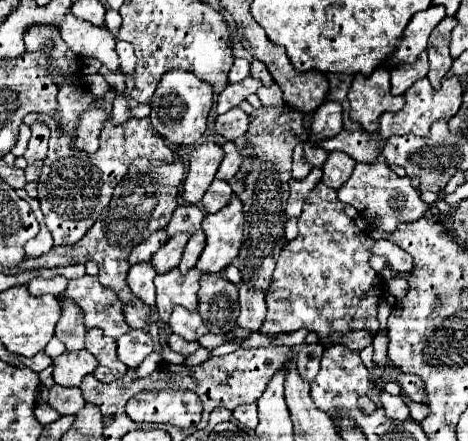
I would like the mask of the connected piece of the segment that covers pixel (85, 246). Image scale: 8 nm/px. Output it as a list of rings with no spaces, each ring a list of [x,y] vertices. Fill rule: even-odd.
[[[181,155],[175,163],[153,165],[153,163],[149,163],[149,159],[133,161],[125,179],[121,179],[121,183],[115,187],[109,205],[101,211],[97,223],[93,223],[93,227],[85,233],[85,237],[81,241],[77,241],[75,245],[53,247],[49,253],[45,253],[37,259],[23,259],[23,263],[19,267],[25,267],[25,269],[51,267],[51,269],[55,269],[55,267],[65,267],[65,265],[75,265],[75,263],[87,263],[93,259],[99,265],[97,277],[101,281],[101,285],[113,289],[119,295],[119,299],[123,301],[127,325],[131,329],[145,329],[151,309],[145,307],[145,303],[137,301],[127,287],[127,281],[125,281],[125,275],[129,271],[127,255],[137,243],[145,241],[149,235],[153,235],[155,231],[163,229],[169,223],[173,211],[179,205],[177,199],[179,199],[183,173],[185,173],[185,169],[183,169]],[[167,183],[171,183],[171,191],[169,191]]]

